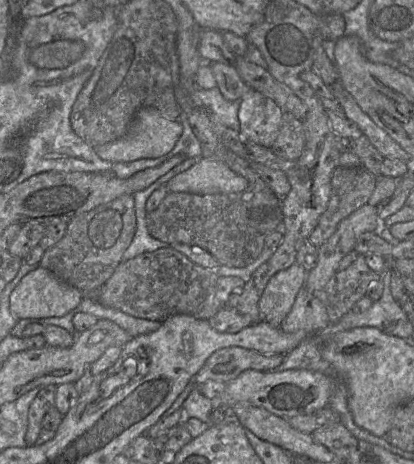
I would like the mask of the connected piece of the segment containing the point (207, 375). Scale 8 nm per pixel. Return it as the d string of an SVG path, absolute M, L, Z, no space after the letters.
M226 347L215 351L194 377L194 383L208 380L227 383L245 370L270 371L277 368L286 354L262 354L241 347Z

